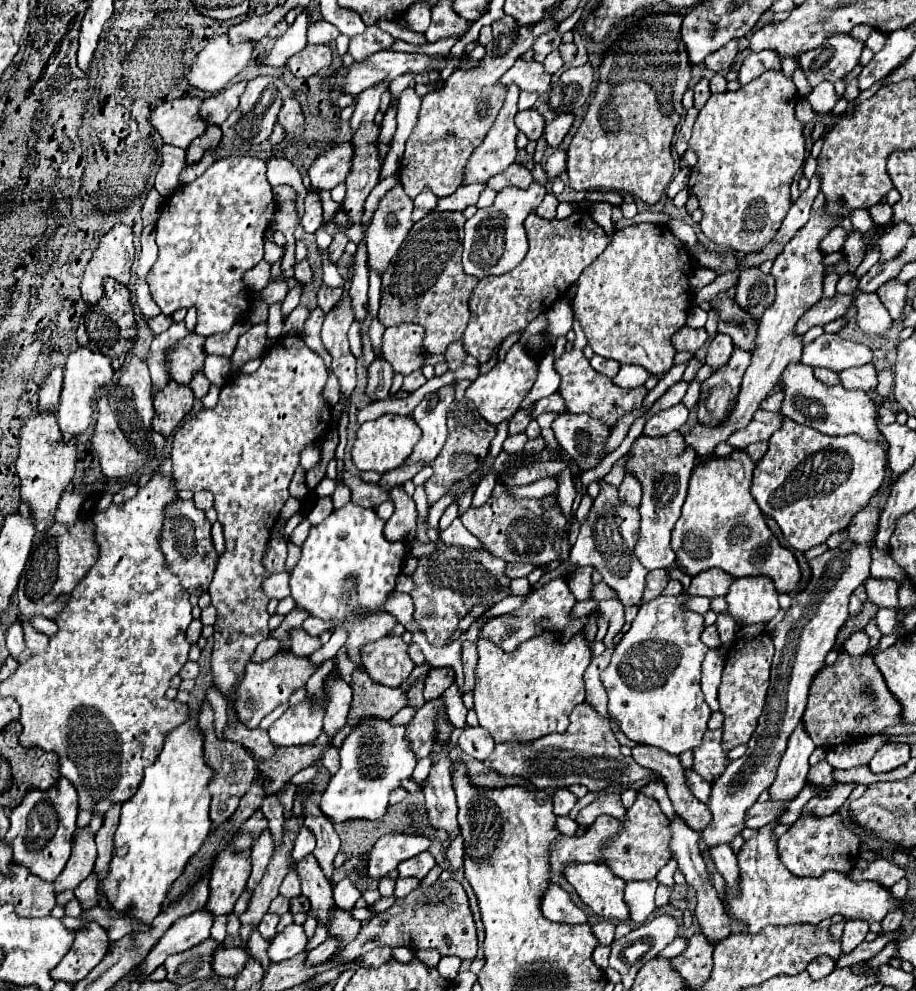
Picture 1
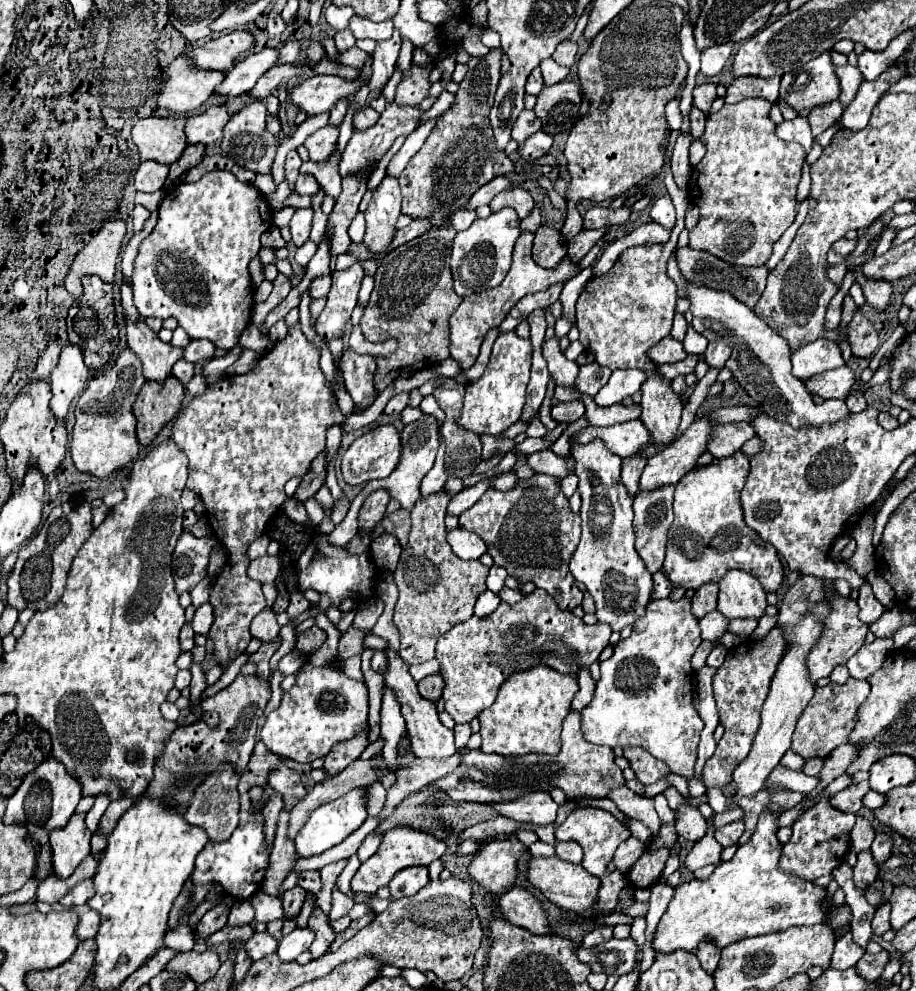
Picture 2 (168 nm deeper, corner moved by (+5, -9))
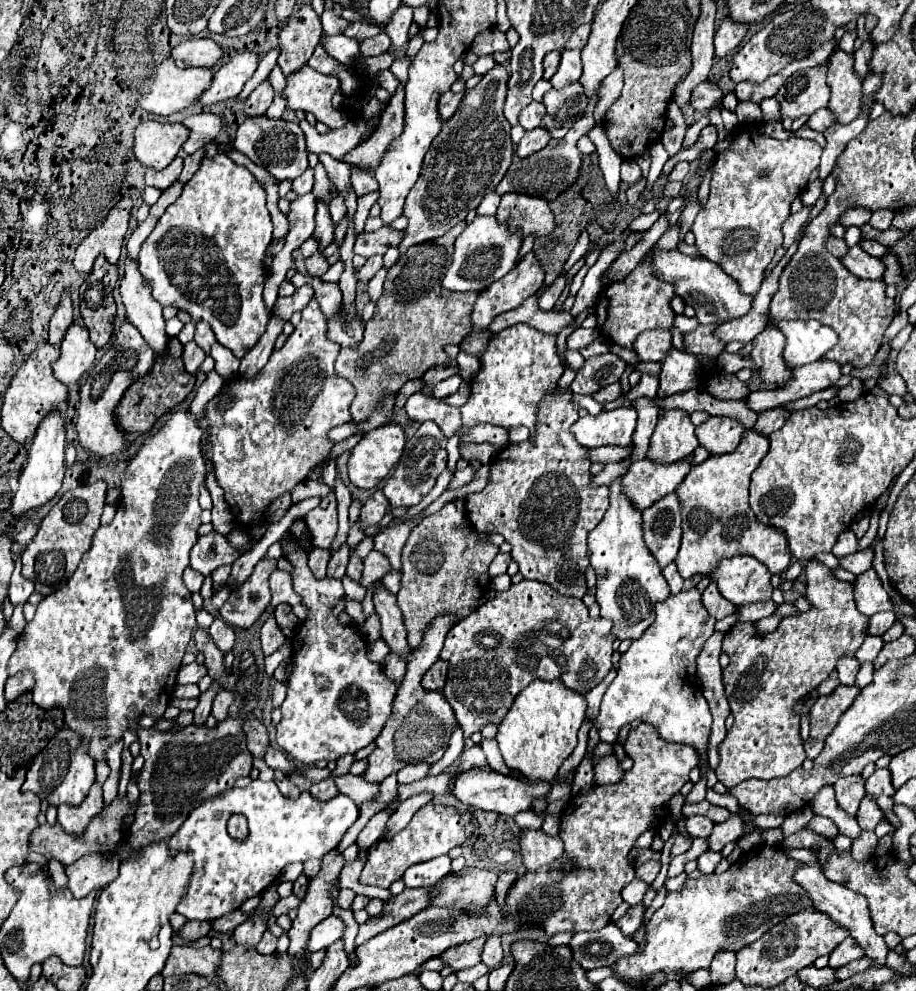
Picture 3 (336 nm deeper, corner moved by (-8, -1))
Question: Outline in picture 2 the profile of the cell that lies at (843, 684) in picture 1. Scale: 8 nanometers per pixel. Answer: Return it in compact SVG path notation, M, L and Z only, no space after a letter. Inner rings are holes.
M852 676L846 680L846 684L832 684L830 682L824 688L816 688L814 698L804 708L804 712L796 724L796 732L792 738L792 750L796 754L800 754L804 760L828 758L836 746L848 742L852 728L856 726L858 708L868 698L868 692L870 692L868 680L858 680Z

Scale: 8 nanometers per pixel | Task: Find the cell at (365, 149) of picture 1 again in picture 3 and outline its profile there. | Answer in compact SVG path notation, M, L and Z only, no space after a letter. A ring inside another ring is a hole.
M445 92L445 94L439 98L439 112L441 112L441 118L443 118L443 120L449 120L449 118L455 114L455 110L459 108L463 96L465 96L465 92L461 92L461 94Z

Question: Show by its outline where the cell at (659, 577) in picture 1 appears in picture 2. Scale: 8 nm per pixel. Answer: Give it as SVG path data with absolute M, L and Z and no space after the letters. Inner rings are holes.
M656 572L652 576L654 580L654 592L652 592L652 598L650 600L660 600L660 598L668 598L670 590L672 590L672 582L664 576L664 572Z

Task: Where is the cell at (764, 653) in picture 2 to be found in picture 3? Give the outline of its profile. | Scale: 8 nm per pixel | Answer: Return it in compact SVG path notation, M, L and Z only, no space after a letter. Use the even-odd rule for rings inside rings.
M811 560L805 568L807 574L807 592L813 608L799 616L785 618L775 632L759 634L755 622L737 622L723 640L723 652L729 656L731 664L723 670L725 696L731 706L731 714L735 716L735 724L727 732L725 740L719 746L719 768L717 780L727 788L749 780L749 778L779 778L787 776L791 770L799 768L805 760L803 740L799 736L799 718L793 712L793 704L815 690L829 674L835 670L835 662L839 656L855 656L855 650L863 644L867 632L867 616L861 614L853 600L853 588L849 582L841 582L831 576L829 568L817 560Z

